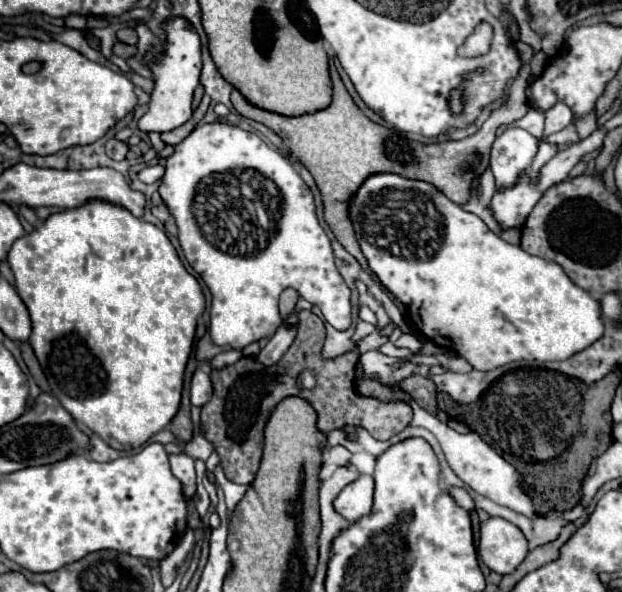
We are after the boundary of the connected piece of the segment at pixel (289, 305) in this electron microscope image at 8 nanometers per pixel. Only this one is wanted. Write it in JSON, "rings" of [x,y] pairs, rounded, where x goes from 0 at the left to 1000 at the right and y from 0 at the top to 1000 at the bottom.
{"rings":[[[458,488],[452,495],[452,508],[449,508],[449,522],[452,522],[452,535],[461,539],[465,529],[474,525],[474,515],[477,515],[477,505],[481,505],[481,495],[474,488]]]}

